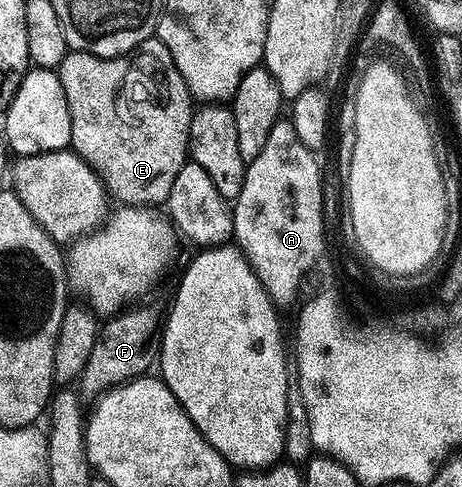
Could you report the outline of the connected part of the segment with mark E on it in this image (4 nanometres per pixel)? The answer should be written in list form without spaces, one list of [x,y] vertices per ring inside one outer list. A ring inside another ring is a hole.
[[[152,37],[143,43],[140,47],[135,48],[130,57],[120,57],[117,59],[102,59],[96,55],[90,55],[84,51],[68,50],[67,56],[61,61],[61,65],[57,68],[59,80],[61,81],[61,89],[65,89],[65,101],[69,101],[69,121],[71,122],[71,146],[70,150],[81,158],[99,174],[99,179],[103,186],[107,188],[108,196],[112,200],[120,199],[120,204],[128,207],[146,207],[150,208],[151,203],[166,204],[169,197],[169,189],[173,189],[173,180],[176,179],[177,173],[181,173],[181,169],[189,162],[189,125],[191,124],[191,116],[193,114],[193,100],[189,89],[185,85],[185,81],[177,76],[177,65],[173,65],[173,57],[169,53],[169,49],[159,42],[158,38]],[[130,75],[169,75],[171,80],[167,79],[135,79],[130,83],[127,78]],[[134,95],[140,95],[139,103],[143,107],[163,107],[163,111],[127,111],[127,106],[131,103]]]

